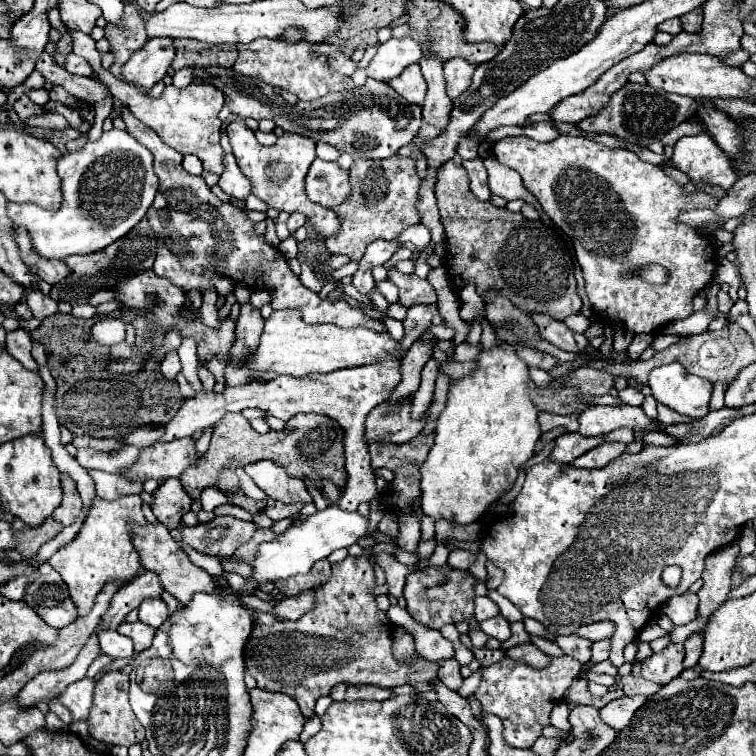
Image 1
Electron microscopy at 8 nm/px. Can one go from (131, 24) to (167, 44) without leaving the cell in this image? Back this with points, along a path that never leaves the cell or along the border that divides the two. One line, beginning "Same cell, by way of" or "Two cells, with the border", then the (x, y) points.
Two cells, with the border (123, 80), (122, 66), (128, 62), (134, 52), (143, 48), (149, 39)

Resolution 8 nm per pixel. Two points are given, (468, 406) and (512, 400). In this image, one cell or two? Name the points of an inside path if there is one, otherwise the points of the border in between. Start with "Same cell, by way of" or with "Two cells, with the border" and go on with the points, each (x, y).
Same cell, by way of (492, 407)

